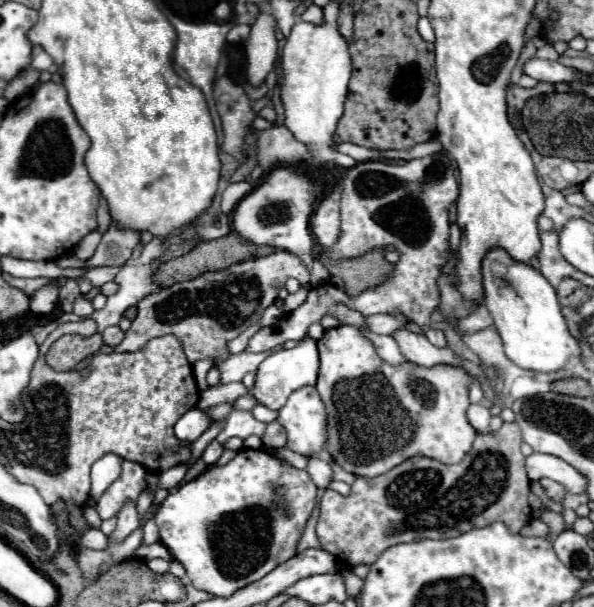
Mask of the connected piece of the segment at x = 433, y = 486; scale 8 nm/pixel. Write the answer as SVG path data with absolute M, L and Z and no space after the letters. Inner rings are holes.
M504 423L500 431L494 435L490 433L476 435L470 453L456 465L444 465L428 457L412 457L384 475L372 479L356 477L348 497L342 497L340 493L326 489L320 499L320 517L316 525L316 533L322 543L322 549L332 553L338 561L356 567L360 563L372 565L388 547L398 543L410 543L420 539L450 539L474 527L486 527L496 521L502 521L510 529L510 533L518 533L532 519L532 511L528 503L530 479L526 475L526 467L524 467L526 457L522 455L520 445L522 445L522 437L518 425ZM418 511L428 513L424 515L422 523L412 521L412 515L416 515Z

